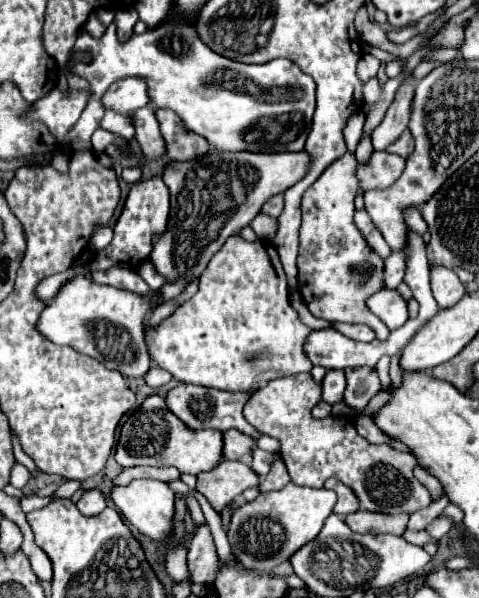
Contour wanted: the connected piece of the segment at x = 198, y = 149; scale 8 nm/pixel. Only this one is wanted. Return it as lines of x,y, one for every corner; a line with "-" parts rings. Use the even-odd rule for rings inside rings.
155,110
155,116
159,122
161,134
165,138
165,144
167,144
167,156
171,160
187,162
187,160
201,158
215,150
203,136
189,132
175,112

